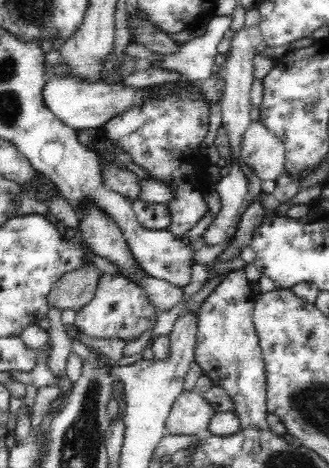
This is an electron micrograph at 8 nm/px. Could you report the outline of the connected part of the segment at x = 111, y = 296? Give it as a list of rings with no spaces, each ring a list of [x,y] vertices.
[[[101,274],[94,299],[87,303],[75,318],[80,333],[94,338],[117,338],[126,344],[140,338],[156,326],[157,310],[144,289],[123,276]]]

